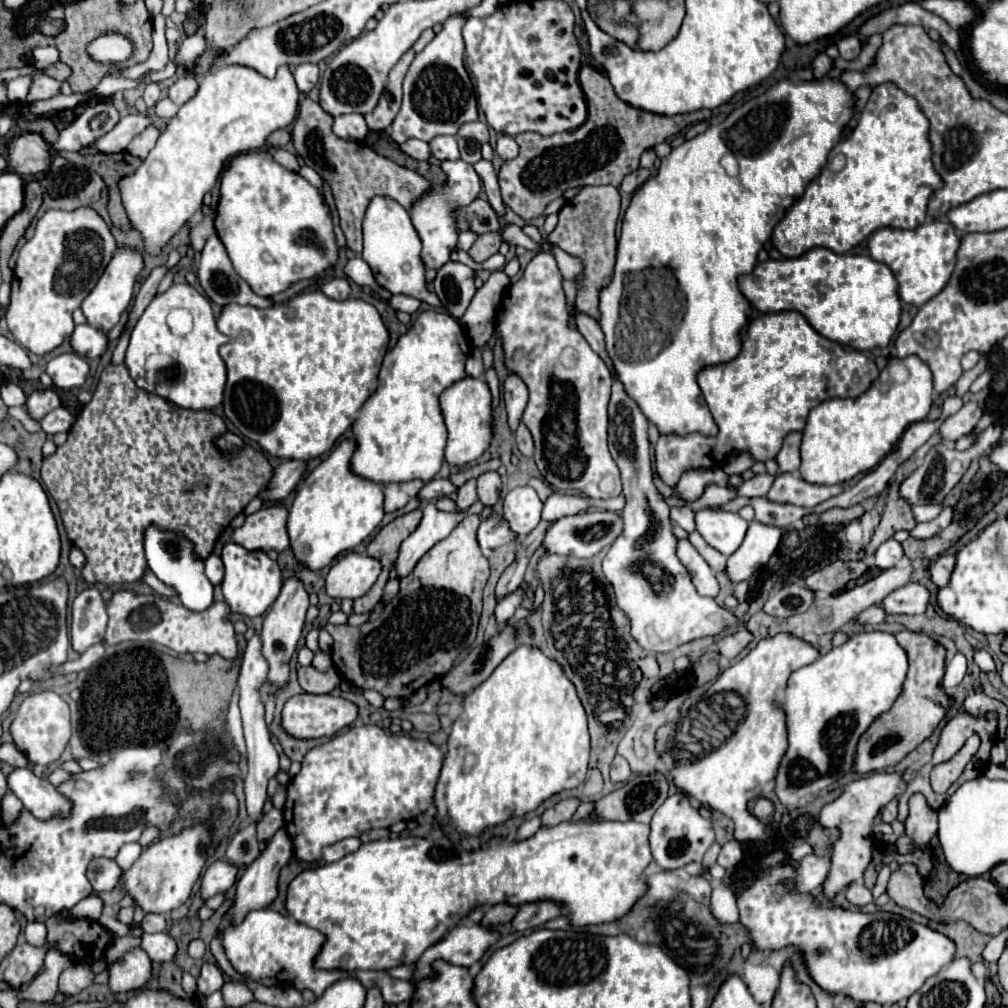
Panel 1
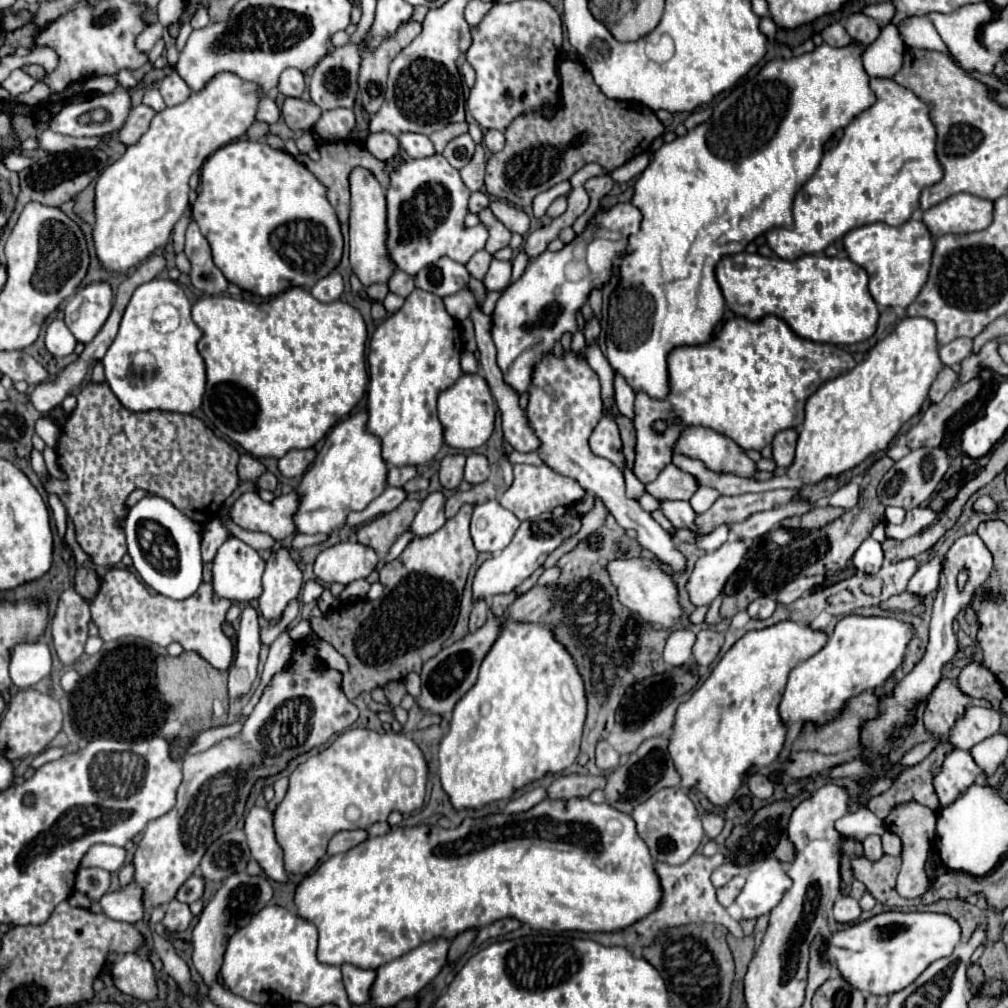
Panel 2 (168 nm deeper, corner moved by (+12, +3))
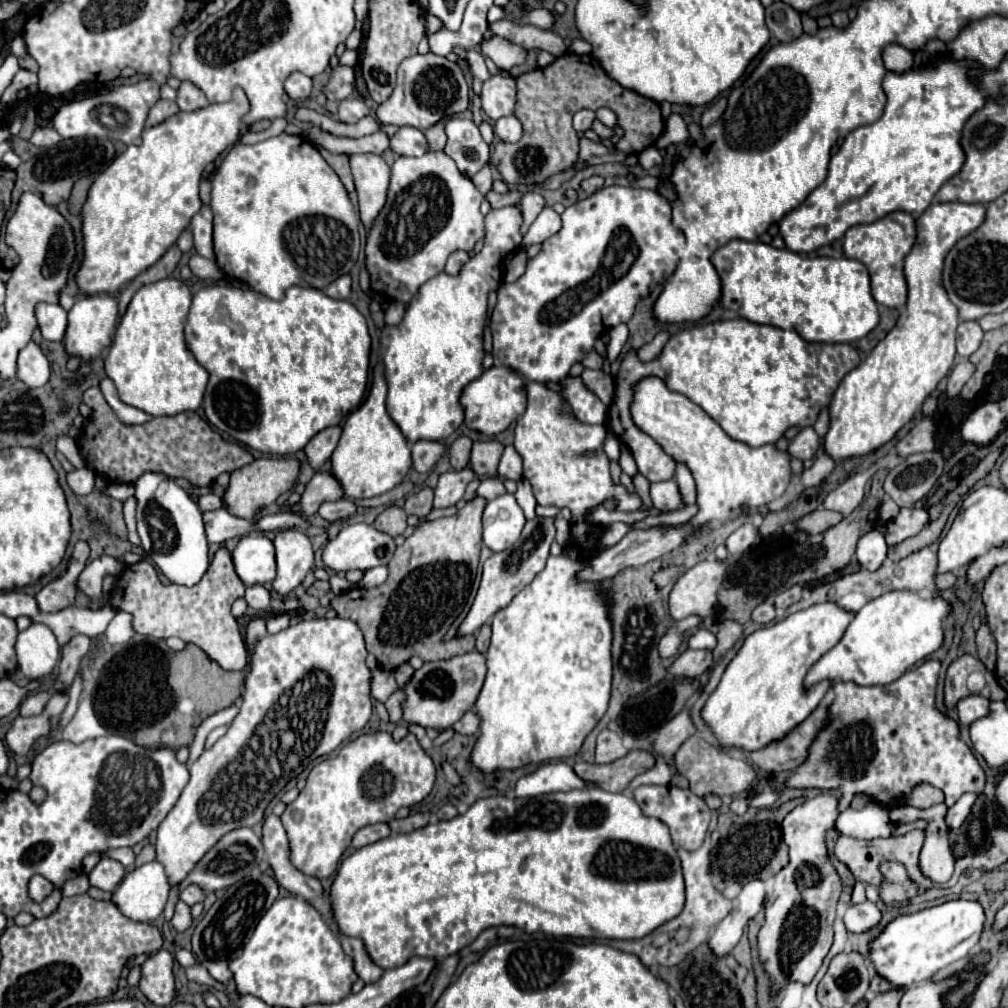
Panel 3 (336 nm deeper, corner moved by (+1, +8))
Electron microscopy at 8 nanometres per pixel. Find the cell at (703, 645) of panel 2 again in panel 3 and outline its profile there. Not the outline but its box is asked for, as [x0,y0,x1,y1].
[667,650,713,678]

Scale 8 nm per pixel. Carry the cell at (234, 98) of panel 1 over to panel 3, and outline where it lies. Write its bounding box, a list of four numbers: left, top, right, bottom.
[75,88,249,296]

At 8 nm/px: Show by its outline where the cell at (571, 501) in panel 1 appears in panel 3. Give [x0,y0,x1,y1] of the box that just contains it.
[483,494,525,552]

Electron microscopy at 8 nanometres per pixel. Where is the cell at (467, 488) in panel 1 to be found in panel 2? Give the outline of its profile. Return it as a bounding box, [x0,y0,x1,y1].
[440,455,466,491]

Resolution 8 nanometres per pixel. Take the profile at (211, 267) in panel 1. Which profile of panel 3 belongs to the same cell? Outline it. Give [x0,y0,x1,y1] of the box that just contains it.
[191,204,215,260]

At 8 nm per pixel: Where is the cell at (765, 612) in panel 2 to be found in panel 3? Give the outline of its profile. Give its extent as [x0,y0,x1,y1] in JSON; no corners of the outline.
[751,602,775,624]

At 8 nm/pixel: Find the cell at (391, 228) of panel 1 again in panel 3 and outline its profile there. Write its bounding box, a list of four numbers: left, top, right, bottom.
[349,154,391,228]

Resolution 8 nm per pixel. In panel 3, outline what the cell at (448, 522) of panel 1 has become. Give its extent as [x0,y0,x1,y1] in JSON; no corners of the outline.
[433,468,475,508]

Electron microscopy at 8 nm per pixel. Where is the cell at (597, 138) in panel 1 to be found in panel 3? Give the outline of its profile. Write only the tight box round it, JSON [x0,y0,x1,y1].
[491,54,663,186]

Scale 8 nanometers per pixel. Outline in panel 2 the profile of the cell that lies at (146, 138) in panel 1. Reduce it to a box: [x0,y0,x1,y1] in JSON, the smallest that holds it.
[118,105,156,147]

